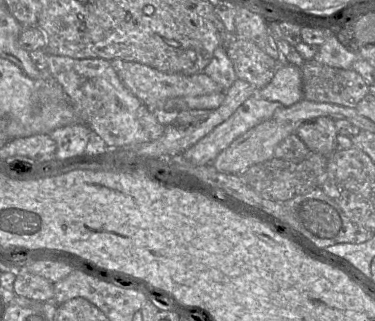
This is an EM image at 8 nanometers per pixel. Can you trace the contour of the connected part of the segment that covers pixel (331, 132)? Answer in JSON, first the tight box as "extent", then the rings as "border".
{"extent":[295,117,338,155],"border":[[[318,117],[302,123],[295,134],[311,152],[330,155],[337,148],[338,133],[334,121],[330,117]]]}

